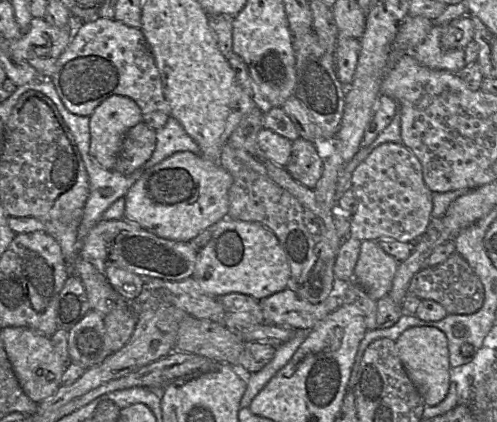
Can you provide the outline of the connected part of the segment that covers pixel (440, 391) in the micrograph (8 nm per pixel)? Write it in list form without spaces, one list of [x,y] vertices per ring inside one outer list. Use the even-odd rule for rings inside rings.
[[[411,327],[395,341],[401,363],[425,406],[436,406],[444,400],[449,387],[449,353],[445,334],[434,327]]]

